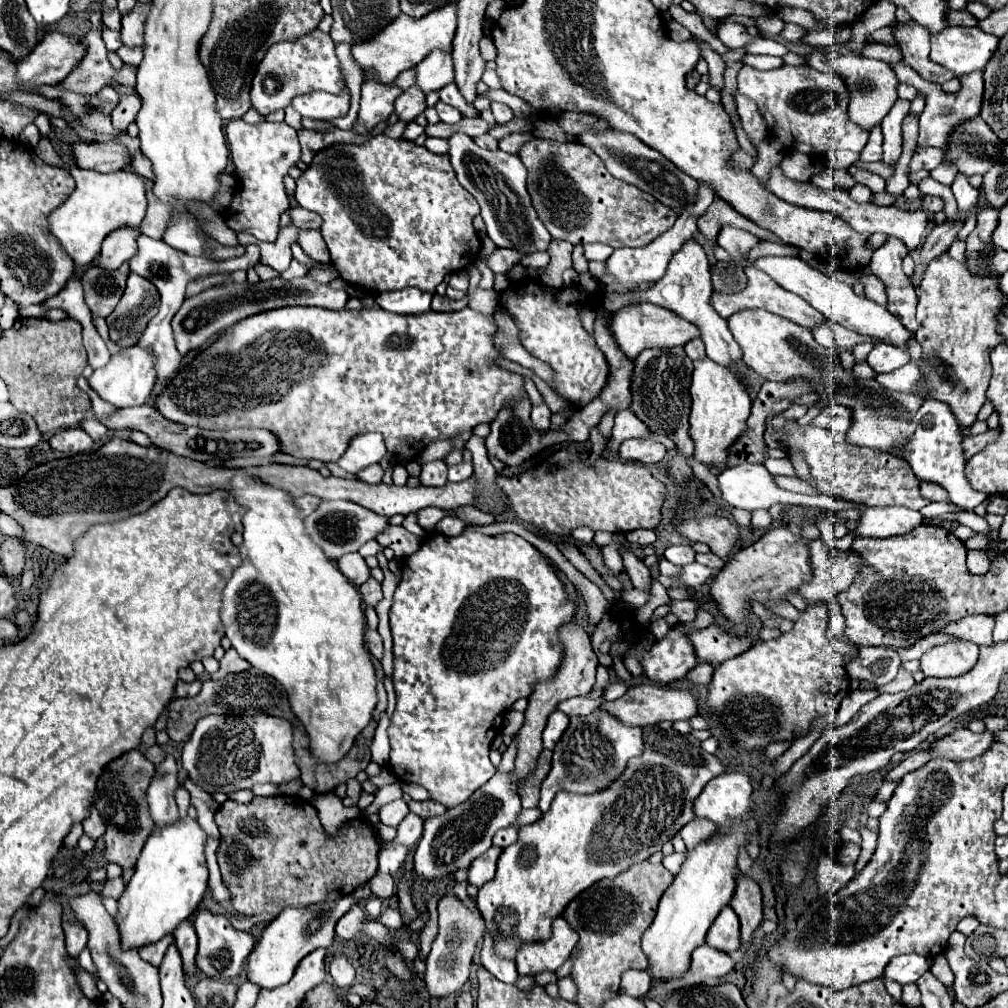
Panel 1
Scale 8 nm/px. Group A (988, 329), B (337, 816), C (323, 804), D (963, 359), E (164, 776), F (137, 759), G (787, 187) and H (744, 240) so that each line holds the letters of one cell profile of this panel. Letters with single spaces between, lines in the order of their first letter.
A D
B C
E
F
G
H

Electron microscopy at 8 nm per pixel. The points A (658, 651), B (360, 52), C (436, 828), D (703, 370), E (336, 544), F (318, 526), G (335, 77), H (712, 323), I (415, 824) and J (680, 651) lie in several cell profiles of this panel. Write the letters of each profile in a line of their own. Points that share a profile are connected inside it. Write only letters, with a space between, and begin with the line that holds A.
A J
B
C
D
E F
G
H
I

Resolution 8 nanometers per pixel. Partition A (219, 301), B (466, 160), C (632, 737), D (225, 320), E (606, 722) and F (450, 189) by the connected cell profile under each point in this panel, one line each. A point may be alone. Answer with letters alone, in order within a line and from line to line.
A D
B
C E
F

